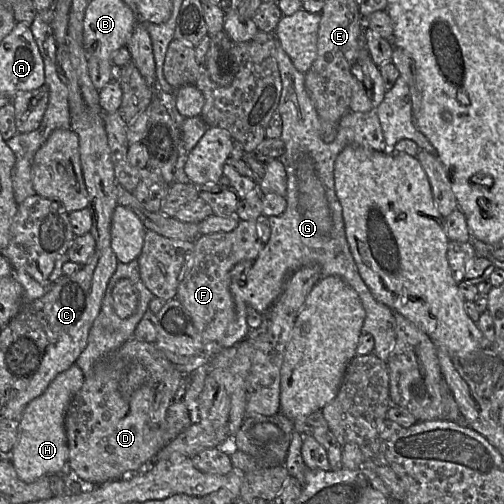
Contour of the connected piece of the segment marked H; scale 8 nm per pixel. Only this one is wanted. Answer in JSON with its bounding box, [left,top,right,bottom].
[10,363,85,483]

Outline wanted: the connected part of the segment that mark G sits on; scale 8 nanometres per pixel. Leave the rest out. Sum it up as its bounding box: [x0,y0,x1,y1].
[215,37,396,362]

